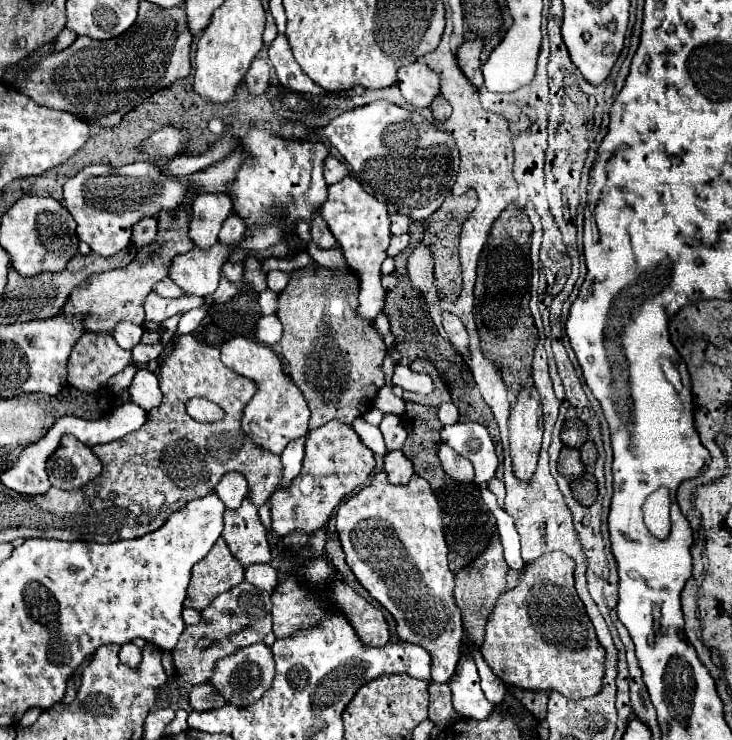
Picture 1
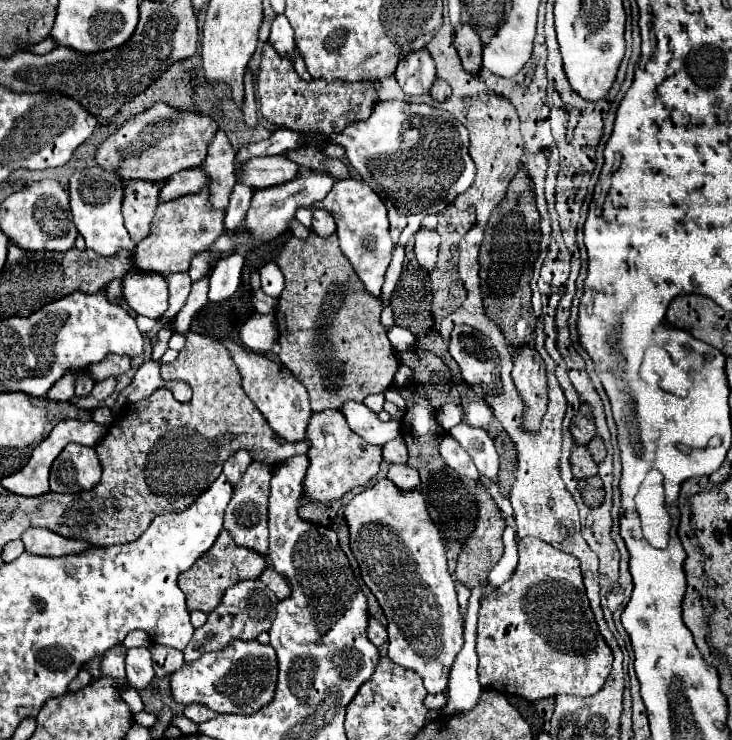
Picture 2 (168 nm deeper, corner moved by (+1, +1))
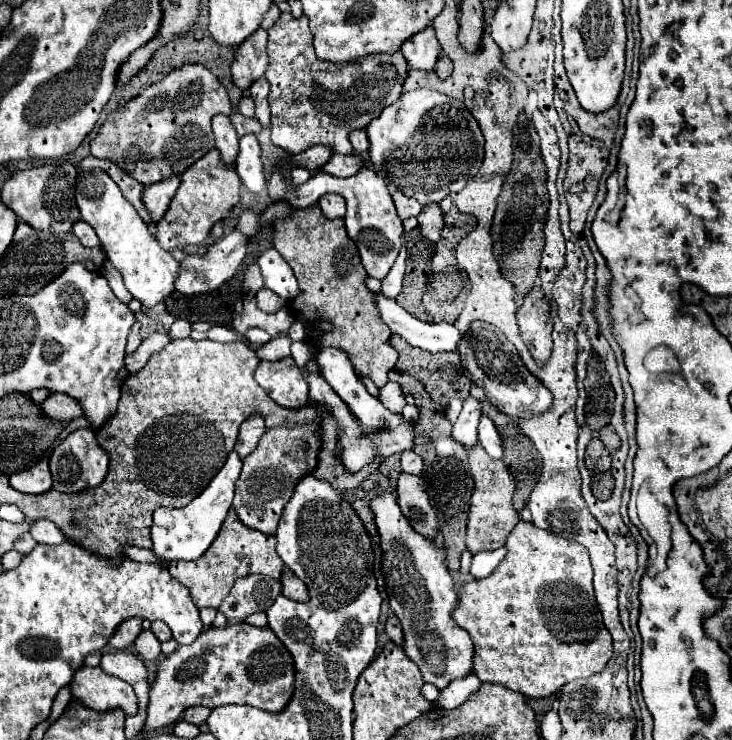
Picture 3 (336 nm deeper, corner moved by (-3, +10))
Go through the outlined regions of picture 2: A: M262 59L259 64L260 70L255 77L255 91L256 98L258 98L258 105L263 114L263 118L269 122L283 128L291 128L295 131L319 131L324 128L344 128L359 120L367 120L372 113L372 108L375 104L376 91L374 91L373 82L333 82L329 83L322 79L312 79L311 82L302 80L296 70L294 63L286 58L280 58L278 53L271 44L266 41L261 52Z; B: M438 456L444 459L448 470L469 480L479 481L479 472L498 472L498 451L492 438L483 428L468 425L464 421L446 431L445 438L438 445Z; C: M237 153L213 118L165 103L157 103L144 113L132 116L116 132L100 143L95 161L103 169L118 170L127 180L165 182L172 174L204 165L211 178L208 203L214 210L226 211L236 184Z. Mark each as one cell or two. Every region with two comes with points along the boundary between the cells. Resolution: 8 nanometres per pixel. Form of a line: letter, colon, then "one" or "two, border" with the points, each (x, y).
A: one
B: two, border (446, 434), (450, 435), (471, 458), (478, 472)
C: two, border (218, 131), (209, 141), (203, 164)

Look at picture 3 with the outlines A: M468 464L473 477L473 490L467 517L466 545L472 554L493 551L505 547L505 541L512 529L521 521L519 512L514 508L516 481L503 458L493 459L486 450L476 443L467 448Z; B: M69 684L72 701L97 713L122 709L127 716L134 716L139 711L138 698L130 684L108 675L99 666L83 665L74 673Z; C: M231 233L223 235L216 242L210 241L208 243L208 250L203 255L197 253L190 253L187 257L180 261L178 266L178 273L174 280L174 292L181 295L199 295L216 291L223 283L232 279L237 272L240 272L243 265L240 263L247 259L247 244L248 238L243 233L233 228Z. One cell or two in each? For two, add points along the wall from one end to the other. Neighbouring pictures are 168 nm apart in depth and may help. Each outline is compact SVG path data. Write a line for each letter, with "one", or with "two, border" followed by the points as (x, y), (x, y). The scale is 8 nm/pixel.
A: one
B: one
C: one

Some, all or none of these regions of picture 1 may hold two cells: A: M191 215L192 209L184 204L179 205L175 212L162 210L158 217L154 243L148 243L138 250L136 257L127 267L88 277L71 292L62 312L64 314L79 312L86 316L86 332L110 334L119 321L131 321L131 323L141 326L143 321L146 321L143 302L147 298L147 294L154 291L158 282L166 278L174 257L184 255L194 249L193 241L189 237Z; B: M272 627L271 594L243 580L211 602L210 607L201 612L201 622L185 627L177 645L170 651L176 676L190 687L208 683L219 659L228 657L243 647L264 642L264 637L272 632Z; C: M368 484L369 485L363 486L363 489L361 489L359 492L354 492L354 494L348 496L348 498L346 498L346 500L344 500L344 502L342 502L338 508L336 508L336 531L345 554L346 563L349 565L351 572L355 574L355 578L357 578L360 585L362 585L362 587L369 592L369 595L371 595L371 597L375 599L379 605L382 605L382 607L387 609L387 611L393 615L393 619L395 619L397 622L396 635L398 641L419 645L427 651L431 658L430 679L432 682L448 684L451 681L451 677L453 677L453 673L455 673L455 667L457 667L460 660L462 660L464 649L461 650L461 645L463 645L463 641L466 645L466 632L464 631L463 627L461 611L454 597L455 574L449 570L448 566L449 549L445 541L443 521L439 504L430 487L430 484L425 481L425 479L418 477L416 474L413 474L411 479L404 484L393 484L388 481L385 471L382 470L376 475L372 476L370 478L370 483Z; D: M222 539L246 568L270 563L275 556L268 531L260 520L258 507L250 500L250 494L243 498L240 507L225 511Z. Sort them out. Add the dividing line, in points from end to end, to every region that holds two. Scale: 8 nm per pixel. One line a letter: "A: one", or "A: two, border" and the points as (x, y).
A: one
B: one
C: one
D: one

